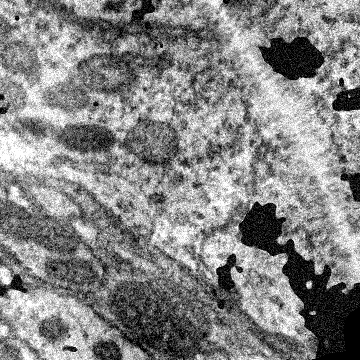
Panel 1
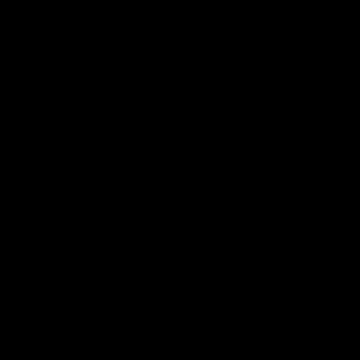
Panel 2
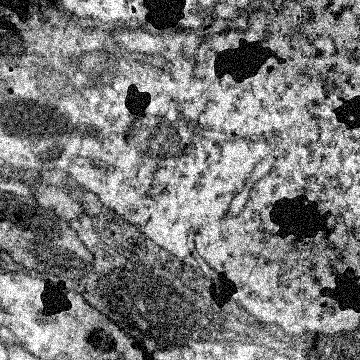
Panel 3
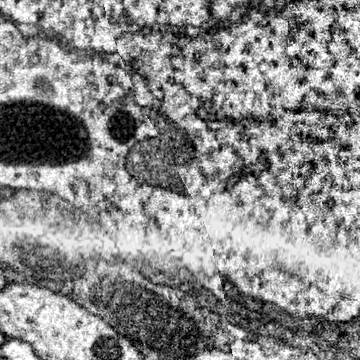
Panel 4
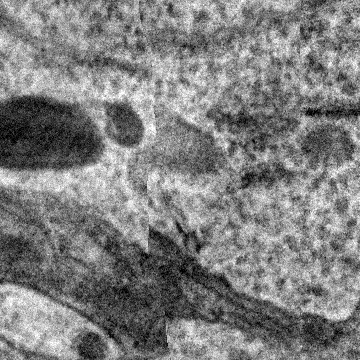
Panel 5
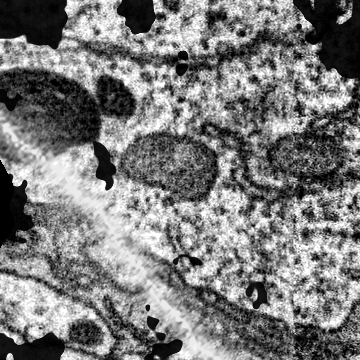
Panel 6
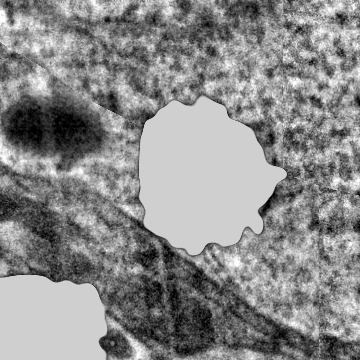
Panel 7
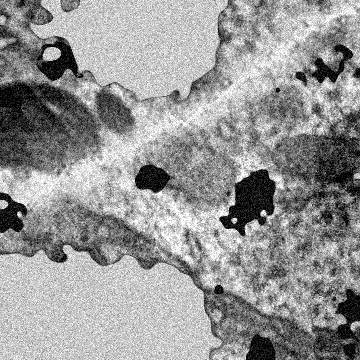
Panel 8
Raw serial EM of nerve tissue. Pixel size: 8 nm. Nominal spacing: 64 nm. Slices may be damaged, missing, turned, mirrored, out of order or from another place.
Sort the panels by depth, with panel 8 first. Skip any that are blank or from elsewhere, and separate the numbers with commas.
8, 6, 5, 4, 7, 3, 1

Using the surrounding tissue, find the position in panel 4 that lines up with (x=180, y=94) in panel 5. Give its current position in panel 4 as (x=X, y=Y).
(x=168, y=94)

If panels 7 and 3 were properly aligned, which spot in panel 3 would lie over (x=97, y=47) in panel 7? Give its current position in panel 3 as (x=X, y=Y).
(x=115, y=55)

